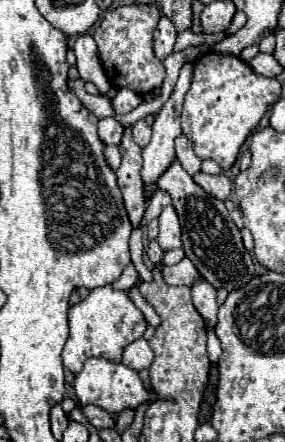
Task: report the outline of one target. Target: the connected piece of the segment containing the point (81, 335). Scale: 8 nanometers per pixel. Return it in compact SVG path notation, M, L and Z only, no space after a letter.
M111 285L97 287L81 303L69 309L69 339L61 353L63 365L77 375L83 369L85 359L89 357L103 357L119 363L127 343L143 337L145 329L147 321L131 301L127 291L113 289Z

